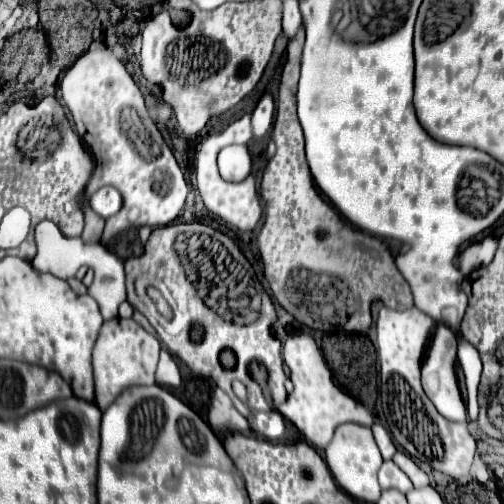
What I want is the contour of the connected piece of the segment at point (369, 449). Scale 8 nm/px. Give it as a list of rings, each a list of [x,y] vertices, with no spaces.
[[[353,422],[341,424],[335,430],[333,440],[327,444],[325,448],[325,462],[335,478],[335,482],[353,498],[361,500],[361,502],[377,502],[381,488],[377,478],[378,470],[383,463],[383,458],[373,440],[371,428],[367,426],[359,426]]]

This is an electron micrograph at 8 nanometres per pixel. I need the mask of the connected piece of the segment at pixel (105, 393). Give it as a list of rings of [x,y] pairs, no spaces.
[[[113,318],[103,322],[97,342],[93,346],[93,380],[95,380],[95,404],[101,412],[119,396],[121,390],[131,386],[151,386],[155,384],[155,370],[159,362],[161,344],[155,336],[143,330],[133,318]]]

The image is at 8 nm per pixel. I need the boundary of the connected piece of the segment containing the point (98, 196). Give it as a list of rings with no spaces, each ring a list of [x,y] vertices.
[[[107,186],[107,188],[99,188],[99,190],[91,196],[89,204],[91,204],[91,208],[93,208],[99,216],[109,218],[109,216],[113,216],[113,214],[119,212],[119,208],[121,208],[121,196],[119,196],[119,192],[117,192],[115,188]]]

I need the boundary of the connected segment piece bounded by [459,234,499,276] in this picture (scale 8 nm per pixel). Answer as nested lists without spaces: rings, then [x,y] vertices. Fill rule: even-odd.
[[[487,234],[481,242],[473,242],[469,244],[461,254],[459,254],[459,270],[461,274],[469,274],[473,272],[475,268],[481,268],[481,266],[487,266],[495,252],[497,252],[497,242],[499,238],[495,234]]]

